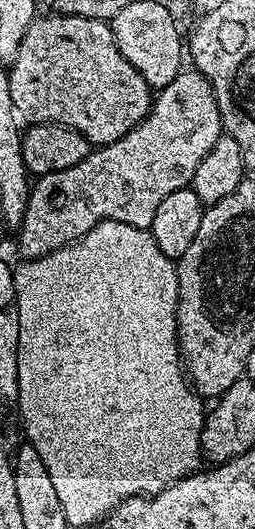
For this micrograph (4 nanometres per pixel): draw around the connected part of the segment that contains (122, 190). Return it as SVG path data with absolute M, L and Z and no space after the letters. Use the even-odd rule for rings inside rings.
M193 69L179 71L178 76L167 87L157 92L151 102L150 113L144 117L144 121L124 133L120 141L91 150L89 157L80 165L72 165L72 169L60 169L56 173L40 175L33 180L22 225L16 231L18 247L22 250L21 258L42 259L48 253L82 239L93 227L106 219L124 221L124 225L136 225L149 231L152 217L156 217L156 208L163 203L164 197L176 193L176 189L184 189L193 184L196 165L200 165L200 161L208 157L208 149L212 149L212 145L216 145L223 134L220 109L210 80Z

